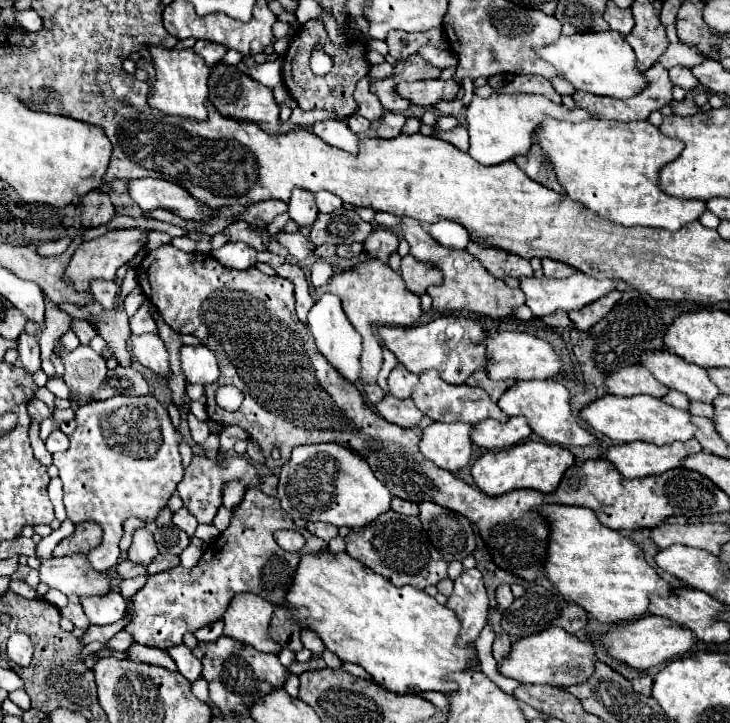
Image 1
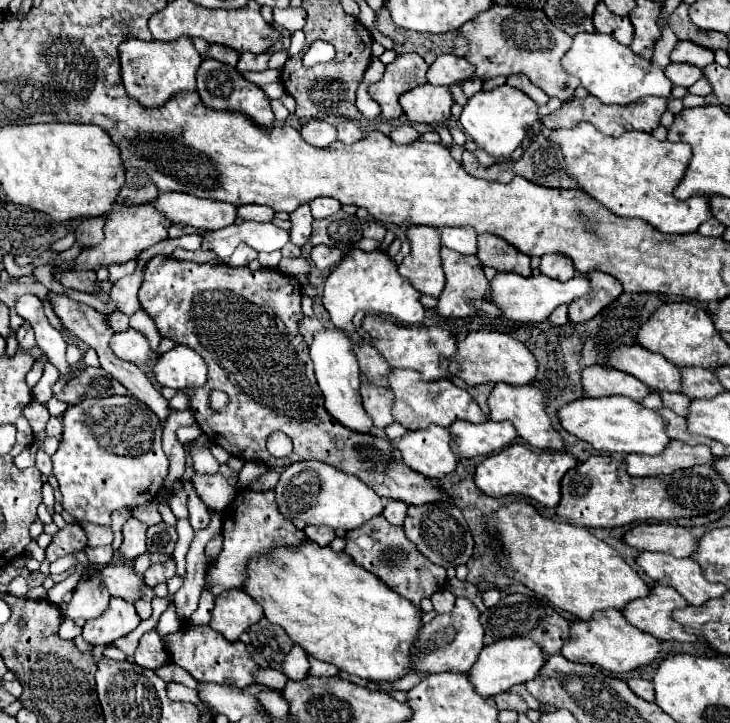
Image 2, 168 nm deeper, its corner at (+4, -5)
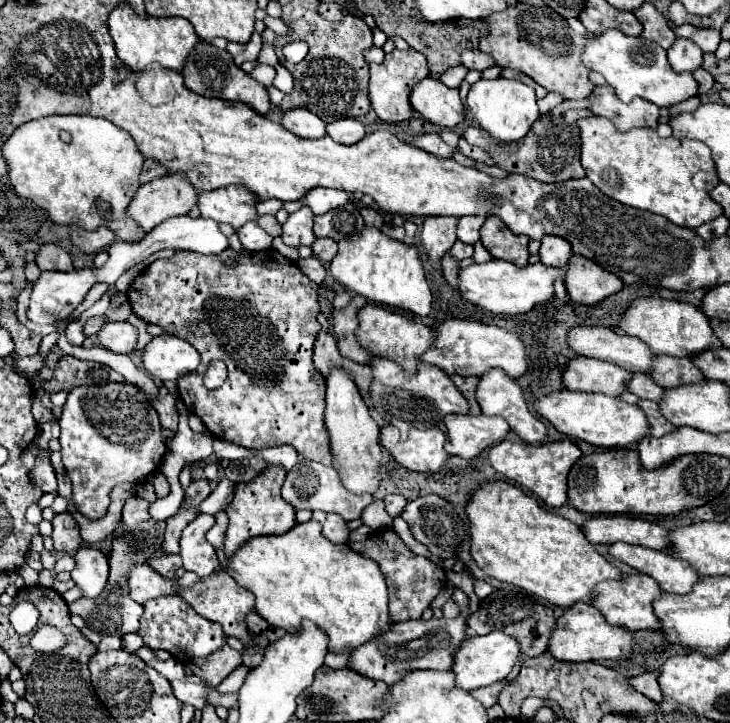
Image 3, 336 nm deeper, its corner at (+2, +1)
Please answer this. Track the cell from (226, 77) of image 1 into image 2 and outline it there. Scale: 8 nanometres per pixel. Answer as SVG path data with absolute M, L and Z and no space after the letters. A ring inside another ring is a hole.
M204 59L198 69L196 81L198 81L198 95L206 107L216 109L216 111L240 111L246 117L250 117L256 125L272 127L274 113L270 107L270 99L266 97L266 93L258 85L246 81L234 67L224 65L220 61L214 61L214 59Z

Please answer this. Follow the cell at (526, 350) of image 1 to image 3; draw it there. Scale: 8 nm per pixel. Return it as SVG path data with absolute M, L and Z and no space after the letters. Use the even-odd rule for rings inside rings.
M446 319L444 323L440 323L436 329L436 339L432 343L432 347L420 355L420 359L424 363L436 365L438 369L442 369L446 375L476 375L480 377L482 373L500 367L506 375L510 377L520 377L526 371L526 359L524 359L524 345L522 341L500 327L494 325L486 325L480 321L472 321L472 319Z

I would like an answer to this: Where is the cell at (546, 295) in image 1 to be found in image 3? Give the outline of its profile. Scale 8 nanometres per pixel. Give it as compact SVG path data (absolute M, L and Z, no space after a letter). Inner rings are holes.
M492 259L488 263L476 265L472 263L466 269L460 269L458 273L458 291L462 301L484 307L496 315L520 315L528 313L534 305L546 303L554 297L554 279L564 277L562 269L548 267L542 263L516 267L508 261Z

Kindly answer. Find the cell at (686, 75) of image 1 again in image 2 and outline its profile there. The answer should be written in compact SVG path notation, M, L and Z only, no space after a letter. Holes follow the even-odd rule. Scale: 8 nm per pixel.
M670 63L664 69L664 73L672 81L672 85L680 85L680 87L692 87L702 77L702 69L680 65L680 63Z

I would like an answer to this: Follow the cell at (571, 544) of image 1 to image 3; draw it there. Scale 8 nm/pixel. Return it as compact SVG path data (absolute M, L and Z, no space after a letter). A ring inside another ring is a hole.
M486 481L470 497L466 505L466 515L470 521L470 555L476 565L492 579L510 583L524 589L530 595L536 595L550 605L570 607L576 601L588 603L592 597L594 585L606 579L620 579L622 573L618 567L608 563L602 555L594 551L594 545L586 541L584 533L572 521L544 511L538 501L522 493L516 485L506 481Z

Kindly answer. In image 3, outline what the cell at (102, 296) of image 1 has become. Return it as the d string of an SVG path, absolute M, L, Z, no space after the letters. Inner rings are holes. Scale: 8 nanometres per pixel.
M40 245L34 261L40 271L68 271L68 269L72 269L70 255L56 245Z

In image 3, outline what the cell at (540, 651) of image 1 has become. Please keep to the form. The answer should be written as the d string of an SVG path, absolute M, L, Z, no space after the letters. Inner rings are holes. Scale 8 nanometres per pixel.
M492 631L492 633L482 635L482 637L472 635L472 637L466 637L462 641L462 645L458 645L454 649L454 663L452 663L450 671L456 677L458 689L472 691L472 689L478 689L478 687L486 687L486 685L504 681L520 655L522 653L518 649L518 641L514 641L512 637L506 637L504 633Z

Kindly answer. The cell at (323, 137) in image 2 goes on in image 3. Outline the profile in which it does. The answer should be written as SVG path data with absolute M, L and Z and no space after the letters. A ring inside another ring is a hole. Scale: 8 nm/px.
M302 107L288 109L280 117L280 125L284 129L288 129L290 133L294 133L298 137L306 137L306 139L320 139L322 135L326 135L326 129L324 129L326 123Z

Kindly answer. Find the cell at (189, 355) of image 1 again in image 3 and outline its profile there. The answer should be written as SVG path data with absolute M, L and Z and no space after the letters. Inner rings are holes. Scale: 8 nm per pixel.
M174 335L154 337L142 351L142 367L158 381L176 381L198 367L198 351Z

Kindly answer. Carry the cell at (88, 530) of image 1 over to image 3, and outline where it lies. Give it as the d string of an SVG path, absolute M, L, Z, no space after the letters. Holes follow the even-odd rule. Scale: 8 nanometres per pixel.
M68 511L54 515L54 519L52 519L52 535L50 537L54 541L54 551L62 553L62 555L64 553L70 553L70 555L76 553L76 549L82 543L78 523Z

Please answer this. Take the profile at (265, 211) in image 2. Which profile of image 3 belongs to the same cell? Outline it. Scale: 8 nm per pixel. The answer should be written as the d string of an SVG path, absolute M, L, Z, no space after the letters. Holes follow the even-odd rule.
M268 199L260 201L256 205L256 209L259 215L276 215L276 213L282 208L283 202L278 199Z

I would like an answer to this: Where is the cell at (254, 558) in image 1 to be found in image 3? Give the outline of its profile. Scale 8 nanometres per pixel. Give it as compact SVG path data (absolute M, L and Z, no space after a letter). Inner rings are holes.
M266 465L262 473L258 473L248 483L238 483L232 503L226 507L226 515L230 519L226 531L226 555L232 555L242 541L248 541L256 535L280 535L286 533L292 525L296 525L294 507L286 503L280 495L282 483L286 479L286 469L282 465Z

